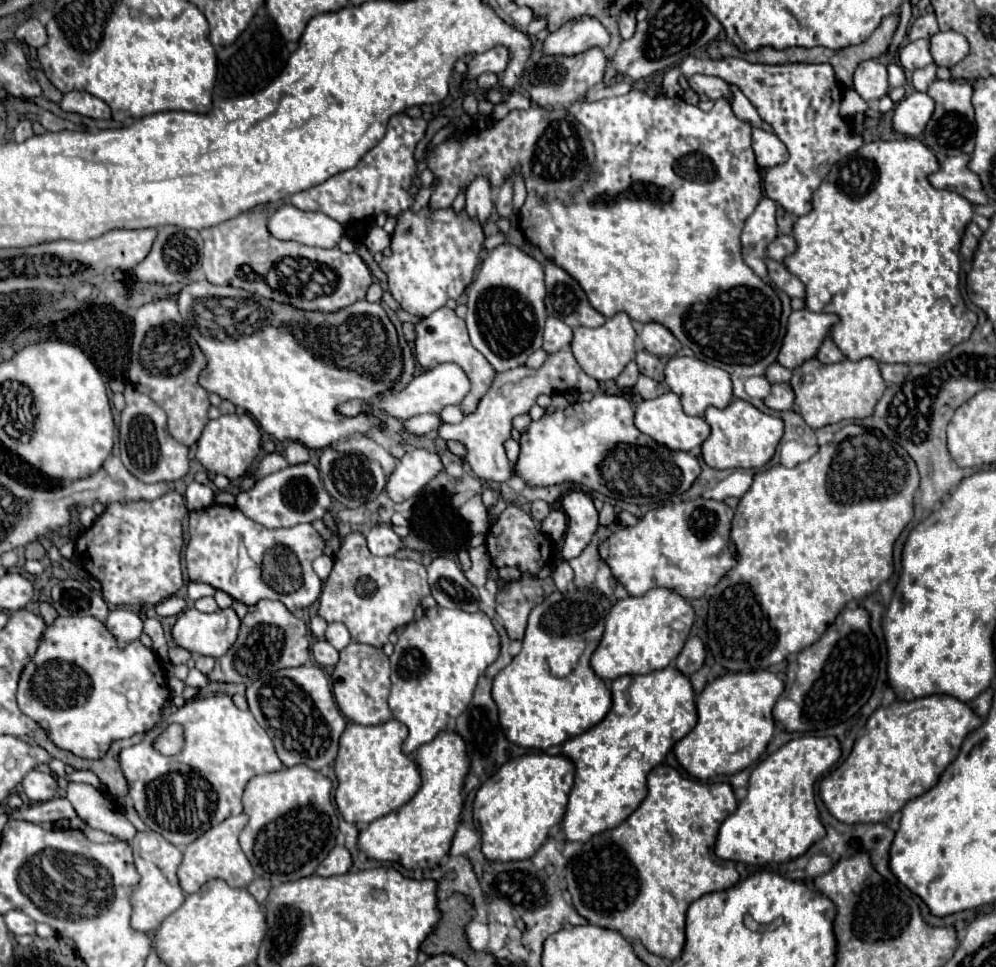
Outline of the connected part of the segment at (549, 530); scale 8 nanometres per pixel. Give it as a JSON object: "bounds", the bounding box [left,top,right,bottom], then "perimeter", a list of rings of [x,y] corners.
{"bounds":[541,509,567,543],"perimeter":[[[553,509],[547,519],[541,521],[541,531],[553,541],[553,543],[559,543],[565,535],[565,527],[567,527],[567,519],[565,519],[565,513],[561,509]]]}

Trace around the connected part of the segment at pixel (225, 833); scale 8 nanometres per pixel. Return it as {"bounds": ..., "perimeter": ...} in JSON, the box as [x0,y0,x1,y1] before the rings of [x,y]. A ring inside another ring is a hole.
{"bounds":[177,813,253,893],"perimeter":[[[245,813],[229,817],[223,823],[211,827],[207,833],[203,833],[199,839],[195,839],[191,845],[185,847],[183,861],[177,869],[179,887],[183,889],[183,893],[199,891],[199,887],[209,879],[225,879],[227,885],[237,887],[237,889],[249,887],[249,883],[253,881],[253,869],[251,869],[251,865],[249,865],[249,861],[247,861],[247,857],[241,851],[239,841],[237,841],[237,837],[245,825],[247,825]]]}

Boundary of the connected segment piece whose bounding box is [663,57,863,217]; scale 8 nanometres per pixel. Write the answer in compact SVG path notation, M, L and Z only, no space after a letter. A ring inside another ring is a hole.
M687 57L677 67L665 73L663 93L667 97L681 95L681 87L677 79L681 75L693 77L697 73L715 75L739 87L745 93L745 97L753 103L753 107L759 111L761 119L767 121L773 127L775 135L785 143L785 147L789 149L789 161L767 169L763 181L765 181L765 193L795 217L807 215L811 211L811 195L827 177L827 171L831 171L831 167L841 157L855 153L863 145L861 135L853 135L849 121L839 115L843 87L835 79L833 67L827 63L759 65L733 57L725 57L725 59Z

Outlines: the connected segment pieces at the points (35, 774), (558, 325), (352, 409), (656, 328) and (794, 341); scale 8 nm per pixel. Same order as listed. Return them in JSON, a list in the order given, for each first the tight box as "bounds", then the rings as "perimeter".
[{"bounds":[23,771,57,803],"perimeter":[[[31,771],[27,773],[27,777],[23,779],[23,789],[25,789],[25,795],[35,801],[35,803],[43,803],[43,801],[49,801],[57,795],[57,783],[51,775],[47,773],[41,773],[41,771]]]},{"bounds":[543,317,573,353],"perimeter":[[[549,317],[545,323],[545,335],[543,335],[543,349],[547,353],[557,353],[559,349],[567,347],[573,339],[573,329],[563,323],[557,317]]]},{"bounds":[339,401,371,417],"perimeter":[[[347,401],[347,403],[343,403],[339,407],[339,411],[343,415],[347,415],[347,417],[353,417],[353,415],[357,415],[357,411],[371,411],[371,407],[367,403],[363,403],[363,401]]]},{"bounds":[639,323,681,357],"perimeter":[[[645,323],[639,339],[643,349],[657,357],[673,357],[681,349],[681,343],[675,339],[675,335],[659,323]]]},{"bounds":[777,311,839,369],"perimeter":[[[793,311],[777,361],[787,369],[795,369],[813,359],[835,323],[839,323],[839,317],[831,313]]]}]

